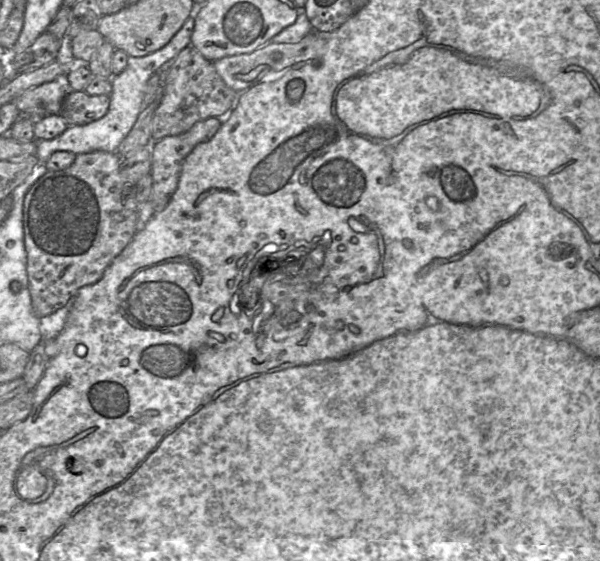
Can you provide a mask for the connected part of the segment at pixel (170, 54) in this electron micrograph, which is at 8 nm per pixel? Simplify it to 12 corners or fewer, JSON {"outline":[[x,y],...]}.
{"outline":[[195,18],[161,49],[129,56],[111,78],[107,113],[35,139],[56,151],[115,153],[144,109],[149,78],[191,45]]}

